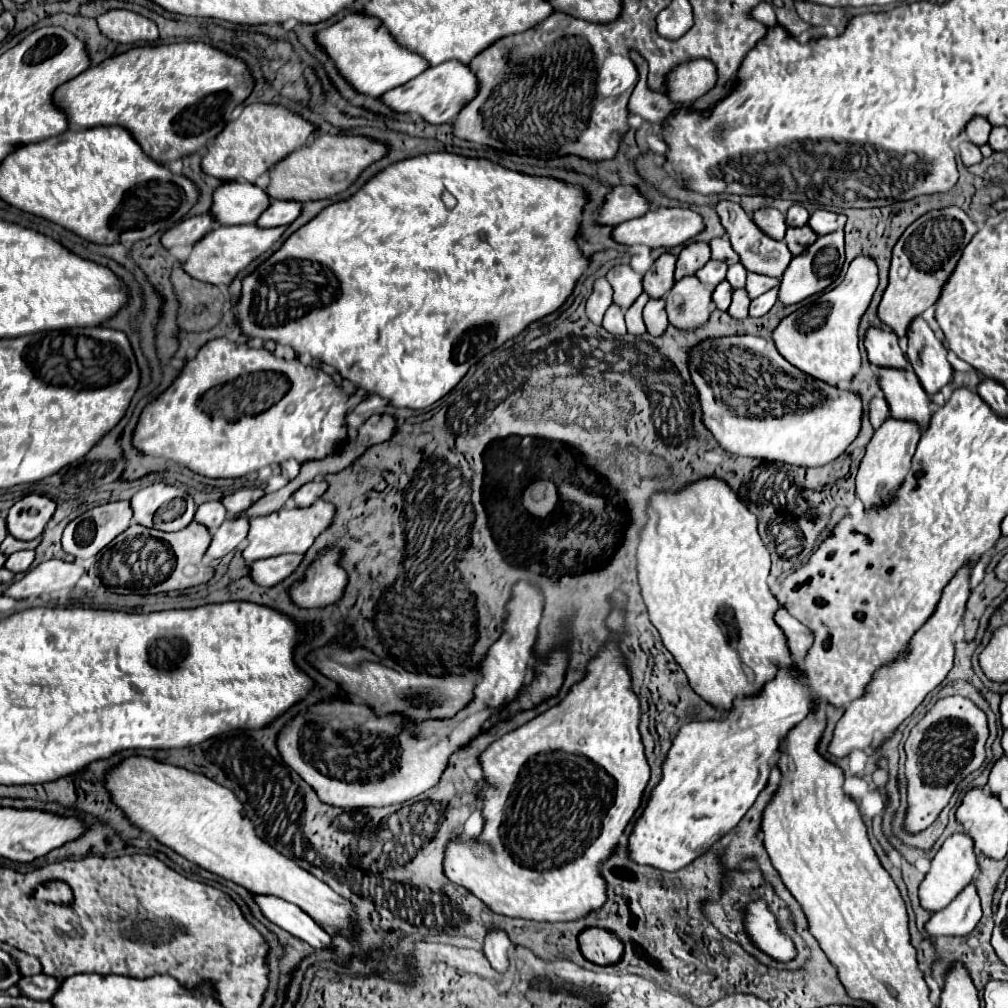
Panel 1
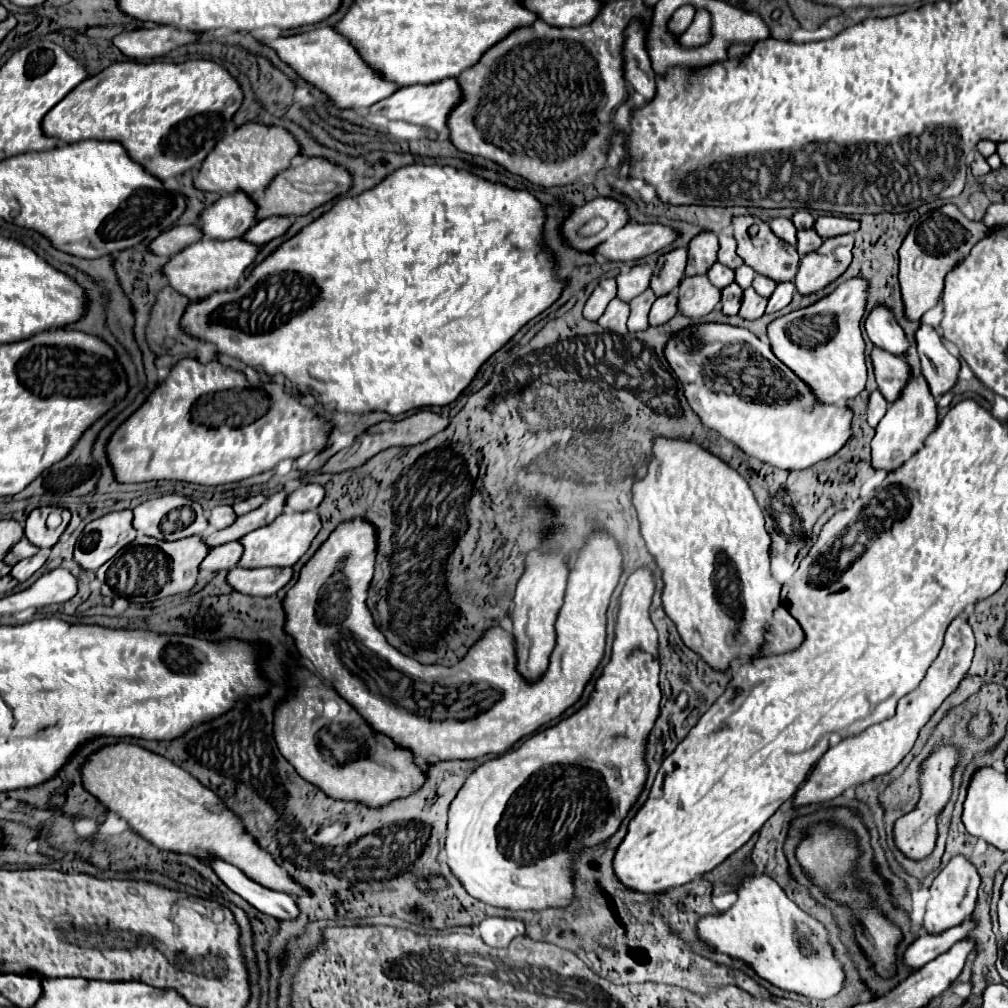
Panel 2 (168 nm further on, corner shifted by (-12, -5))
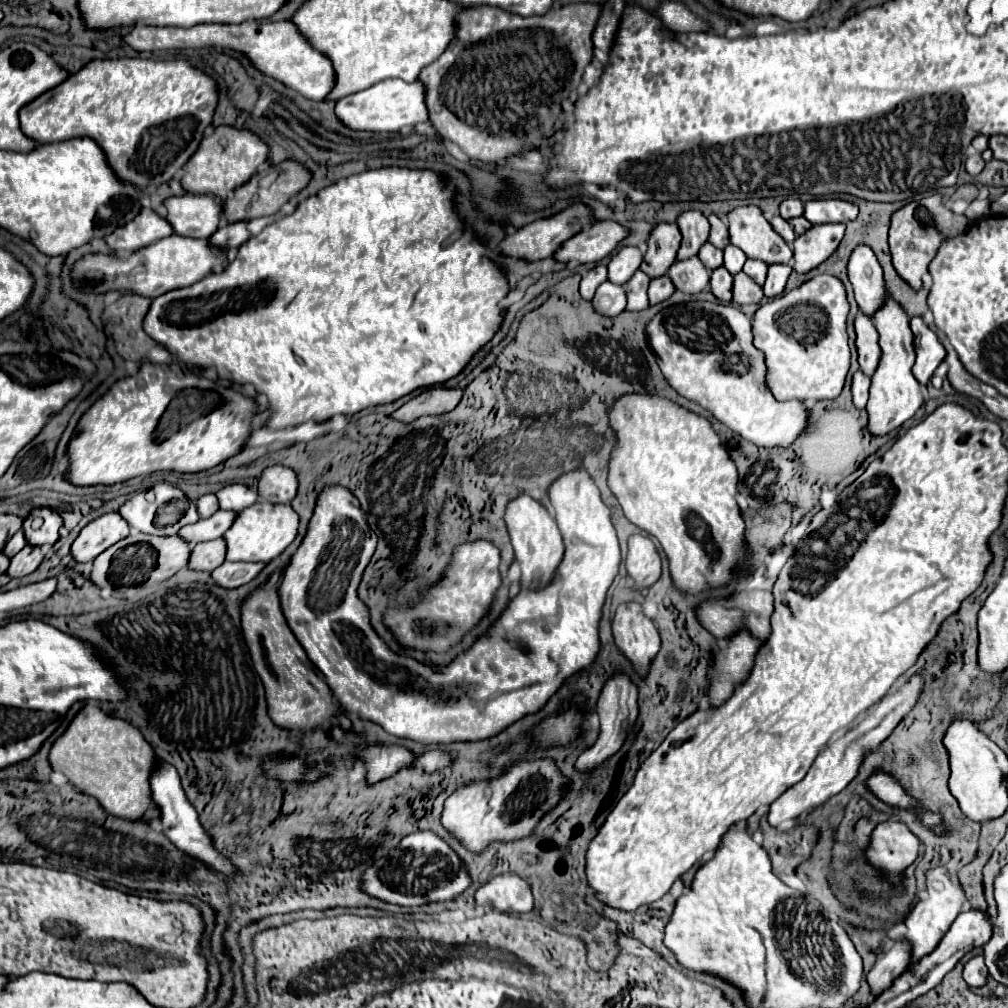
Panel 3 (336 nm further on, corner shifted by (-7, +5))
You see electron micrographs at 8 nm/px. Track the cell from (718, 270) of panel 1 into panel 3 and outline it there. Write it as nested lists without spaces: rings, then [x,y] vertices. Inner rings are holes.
[[[710,242],[706,246],[702,246],[702,250],[698,252],[698,258],[702,260],[702,264],[712,272],[716,268],[720,268],[724,262],[722,262],[722,250],[718,250],[716,246],[712,246]]]

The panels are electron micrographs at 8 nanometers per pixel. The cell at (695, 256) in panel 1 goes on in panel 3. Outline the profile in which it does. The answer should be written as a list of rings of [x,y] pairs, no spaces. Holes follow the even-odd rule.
[[[690,210],[678,216],[678,228],[682,232],[682,246],[678,250],[678,260],[688,260],[696,256],[698,250],[708,242],[710,224],[702,212]]]

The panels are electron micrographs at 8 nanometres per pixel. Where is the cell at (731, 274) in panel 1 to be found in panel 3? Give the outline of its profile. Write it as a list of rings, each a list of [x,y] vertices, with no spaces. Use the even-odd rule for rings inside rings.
[[[728,244],[726,250],[724,250],[724,268],[726,268],[730,274],[738,274],[738,272],[742,270],[744,262],[746,262],[746,254],[744,254],[740,248]]]

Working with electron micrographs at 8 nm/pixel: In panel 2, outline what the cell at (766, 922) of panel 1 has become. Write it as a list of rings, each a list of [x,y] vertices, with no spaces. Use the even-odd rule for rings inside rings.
[[[767,874],[745,876],[737,888],[737,900],[721,914],[701,916],[695,934],[709,950],[743,960],[759,978],[785,992],[827,1000],[843,988],[845,972],[833,954],[827,928],[791,902]]]

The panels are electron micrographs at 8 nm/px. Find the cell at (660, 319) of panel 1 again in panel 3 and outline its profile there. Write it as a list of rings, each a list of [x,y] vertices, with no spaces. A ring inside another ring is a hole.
[[[662,276],[662,278],[656,278],[650,282],[650,288],[648,288],[650,306],[656,306],[656,304],[668,300],[672,294],[674,294],[674,284],[670,282],[668,276]]]

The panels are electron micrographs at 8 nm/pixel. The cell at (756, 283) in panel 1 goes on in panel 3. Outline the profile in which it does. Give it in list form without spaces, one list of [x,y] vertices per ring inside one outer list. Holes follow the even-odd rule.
[[[748,260],[746,266],[744,266],[744,272],[756,282],[756,284],[764,284],[766,280],[766,272],[768,272],[768,264],[760,262],[760,260]]]

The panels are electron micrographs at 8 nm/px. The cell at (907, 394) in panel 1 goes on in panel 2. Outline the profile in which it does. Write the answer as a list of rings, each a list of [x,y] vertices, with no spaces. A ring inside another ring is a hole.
[[[873,348],[871,360],[879,392],[887,402],[897,400],[909,378],[909,364],[901,356],[891,356],[881,348]]]

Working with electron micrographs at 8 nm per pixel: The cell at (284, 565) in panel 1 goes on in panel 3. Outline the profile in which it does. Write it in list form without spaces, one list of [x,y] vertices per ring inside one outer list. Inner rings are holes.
[[[226,560],[212,572],[212,578],[220,582],[220,586],[238,588],[242,584],[252,582],[264,570],[264,566],[266,562],[228,562]]]

